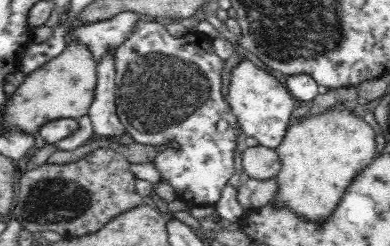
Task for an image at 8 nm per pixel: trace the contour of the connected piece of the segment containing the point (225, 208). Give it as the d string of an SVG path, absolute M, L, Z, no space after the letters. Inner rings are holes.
M237 150L234 153L233 165L235 166L235 174L229 178L227 186L221 191L221 198L215 204L215 209L224 221L238 223L246 213L246 210L242 208L237 200L237 188L242 182L241 176L243 173L242 157Z

